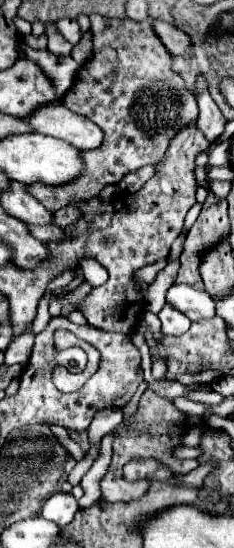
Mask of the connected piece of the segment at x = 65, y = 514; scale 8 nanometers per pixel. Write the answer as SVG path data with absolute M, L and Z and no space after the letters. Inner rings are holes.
M58 492L54 496L50 496L44 502L44 508L42 508L42 516L46 520L52 520L56 522L58 526L66 526L74 520L74 514L78 512L78 502L72 494L64 494L64 492Z

